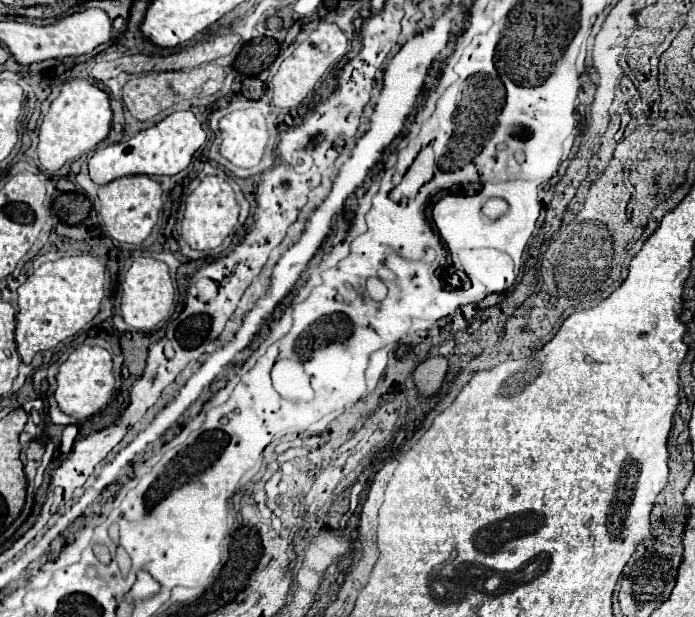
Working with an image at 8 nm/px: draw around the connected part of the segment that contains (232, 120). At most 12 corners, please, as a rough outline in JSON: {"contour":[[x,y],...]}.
{"contour":[[258,109],[220,119],[220,153],[256,167],[268,141]]}

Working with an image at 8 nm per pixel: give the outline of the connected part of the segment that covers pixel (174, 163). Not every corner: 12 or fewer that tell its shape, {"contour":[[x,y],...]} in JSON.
{"contour":[[174,111],[88,159],[92,181],[176,175],[204,145],[192,111]]}

